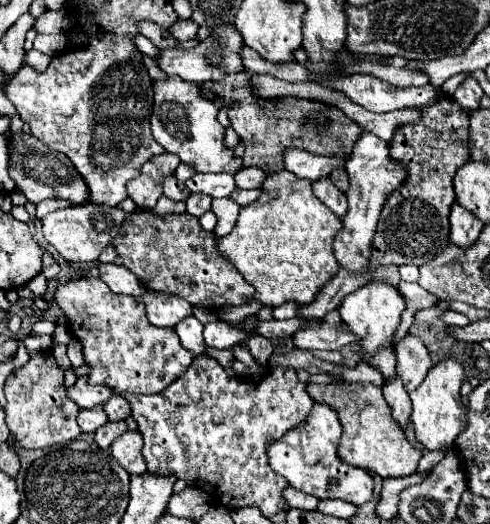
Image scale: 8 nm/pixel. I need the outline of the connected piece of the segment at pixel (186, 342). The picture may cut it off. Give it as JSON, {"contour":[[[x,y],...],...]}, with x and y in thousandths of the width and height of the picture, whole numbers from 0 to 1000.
{"contour":[[[390,601],[386,609],[373,609],[373,616],[361,616],[357,624],[365,647],[369,647],[369,658],[390,670],[398,681],[406,677],[422,677],[422,658],[414,651],[414,620]]]}

